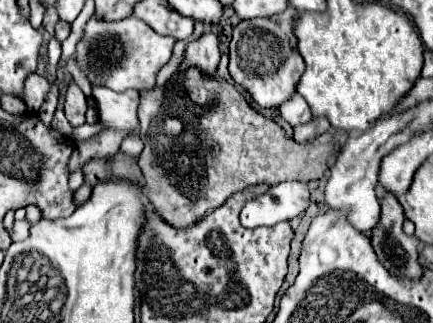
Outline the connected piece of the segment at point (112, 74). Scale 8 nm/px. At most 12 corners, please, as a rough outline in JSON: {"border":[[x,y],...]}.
{"border":[[136,17],[86,23],[76,47],[90,83],[152,89],[174,37]]}

